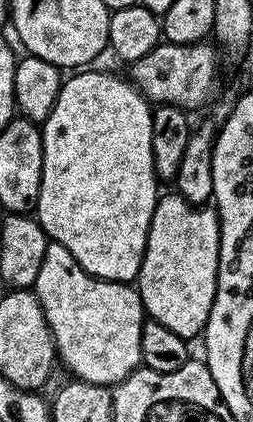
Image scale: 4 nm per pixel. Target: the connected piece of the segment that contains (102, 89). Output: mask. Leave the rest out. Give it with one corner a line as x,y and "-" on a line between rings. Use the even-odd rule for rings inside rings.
79,71
64,80
61,91
57,95
57,103
53,107
49,119
42,122
43,174
41,175
37,220
43,230
47,232
48,238
54,244
66,247
73,255
73,259
77,259
77,263
89,275
99,277
102,281
131,283
138,278
141,259
145,255
149,223
153,219
155,203
161,196
161,182
155,176
155,164
153,163
153,119
151,118
153,109
147,98
142,97
139,90
131,84
126,76
118,77
115,73
87,72
91,71

